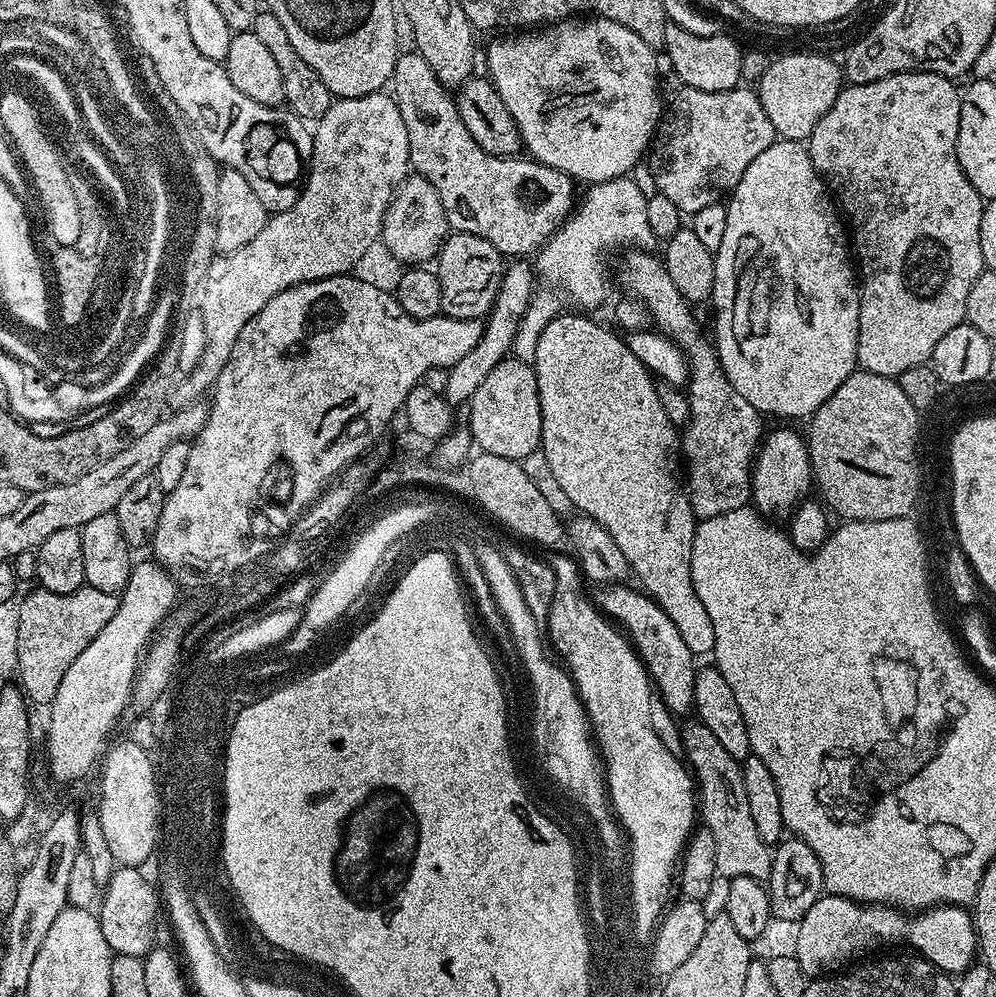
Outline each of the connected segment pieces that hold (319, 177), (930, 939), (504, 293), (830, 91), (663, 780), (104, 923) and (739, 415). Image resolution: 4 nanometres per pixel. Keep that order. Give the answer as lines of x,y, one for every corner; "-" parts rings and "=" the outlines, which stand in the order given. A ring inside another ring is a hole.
378,91
371,92
369,96
362,98
333,99
326,114
322,114
322,118
315,121
310,163
306,168
306,179
300,189
300,197
294,202
294,206
269,215
266,226
262,226
262,230
258,230
258,234
254,234
254,238
250,238
250,242
246,242
246,246
238,246
238,250
217,255
209,260
203,269
203,272
208,275
208,288
204,288
204,324
208,324
208,352
204,352
204,360
200,360
200,368
196,368
196,376
192,376
192,380
188,380
188,384
184,384
184,388
180,388
180,392
176,392
176,404
184,404
184,401
188,400
197,403
203,397
200,395
211,393
218,374
222,374
222,366
226,366
226,362
234,350
234,342
238,342
238,334
242,334
242,326
246,326
246,322
250,322
250,318
254,314
258,314
258,310
262,310
262,306
266,306
266,302
270,302
270,298
274,298
274,294
291,288
293,284
308,284
311,280
325,280
331,276
343,276
353,271
358,258
361,258
362,254
376,240
381,239
383,218
387,212
388,204
395,198
401,184
410,175
409,158
410,146
406,138
406,125
403,124
402,114
398,114
398,106
391,95
=
823,895
821,896
818,902
814,902
814,906
810,906
810,910
806,910
806,914
800,919
800,921
795,925
796,928
796,949
794,949
794,955
796,961
798,962
798,966
802,966
802,970
804,971
804,975
809,978
823,978
829,974
839,973
841,970
847,969
849,965
853,962
859,961
861,958
859,956
864,956
867,952
872,952
875,948
880,948
883,944
900,944
903,940
908,940
909,949
915,950
919,955
923,956
924,959
930,961
930,963
935,966
935,968
941,968
943,972
947,972
949,974
963,974
966,969
971,968
974,961
978,956
978,945
976,943
976,923
972,920
972,913
969,911
967,907
958,905
958,904
942,904
934,908
925,908
923,910
917,911
915,913
916,916
911,920
909,913
907,911
898,909
898,908
890,908
887,904
862,904
858,900
848,900
844,896
830,896
=
526,260
511,261
506,267
503,280
499,286
499,292
496,295
492,309
485,319
482,338
469,353
456,362
452,368
447,369
448,376
446,388
443,397
448,404
459,406
465,405
471,401
476,390
482,386
482,381
494,370
496,365
507,359
511,353
513,340
520,329
521,318
528,309
529,302
536,289
536,275
533,265
=
795,50
789,56
771,61
755,85
756,97
766,110
766,118
774,122
774,130
781,140
807,141
808,135
818,126
822,114
834,106
842,87
842,68
831,55
817,54
807,50
=
564,556
551,557
550,563
556,585
554,602
550,606
547,639
551,647
553,644
564,655
563,663
575,684
591,735
603,759
606,792
611,807
618,819
626,822
636,836
636,916
640,916
640,936
648,936
648,924
652,924
652,916
657,917
666,912
668,891
671,888
673,891
678,861
697,823
698,792
694,787
693,774
686,767
685,761
670,754
670,750
662,746
662,738
654,734
654,726
650,723
650,698
654,694
654,685
640,663
635,648
609,623
599,607
594,606
590,596
584,593
586,581
579,563
575,559
567,560
=
117,867
116,872
103,885
98,901
98,915
103,937
118,956
139,956
152,951
156,940
156,911
162,908
157,889
143,876
139,867
-
157,898
157,901
156,901
-
156,940
156,941
155,941
=
632,250
624,260
624,269
620,272
620,284
629,297
640,300
647,308
651,323
660,332
668,336
678,345
688,359
691,377
686,384
689,402
690,418
688,424
682,428
682,460
686,465
686,491
688,500
692,503
692,512
697,521
709,520
718,514
726,514
730,510
745,507
752,499
753,461
756,459
757,449
766,435
764,428
765,417
726,378
720,368
720,360
716,356
713,341
704,337
696,316
692,313
693,305
678,294
670,274
666,274
666,266
659,255
651,256
648,250

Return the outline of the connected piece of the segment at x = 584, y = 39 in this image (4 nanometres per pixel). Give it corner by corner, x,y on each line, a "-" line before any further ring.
605,16
595,18
565,18
541,27
539,30
528,30
525,36
504,36
496,40
488,48
488,69
486,75
492,82
492,87
502,98
506,110
510,110
510,118
520,131
523,147
528,148
527,155
540,164
550,166
554,170
562,170
573,181
585,180
585,185
601,184
619,176
628,176
636,163
645,159
650,145
659,129
662,119
662,104
660,108
660,84
656,81
656,52
653,45
642,42
634,30
622,26
618,22
606,19

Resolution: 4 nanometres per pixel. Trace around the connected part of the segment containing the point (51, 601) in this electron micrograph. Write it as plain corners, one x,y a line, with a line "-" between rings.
39,586
33,588
33,592
18,604
18,684
33,705
48,706
54,694
58,694
58,686
62,678
66,678
66,670
70,670
74,658
98,638
106,622
114,618
120,601
117,593
87,586
70,594
54,594

